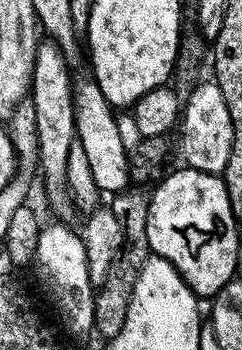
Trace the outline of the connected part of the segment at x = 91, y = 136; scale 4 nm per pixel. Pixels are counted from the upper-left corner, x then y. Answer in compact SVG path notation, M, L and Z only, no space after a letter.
M92 76L78 77L73 84L73 103L75 104L75 128L77 129L76 145L83 148L87 155L87 165L91 168L91 176L95 176L95 184L109 196L116 196L130 185L130 155L123 140L119 140L118 115L115 108L103 96L99 84Z

